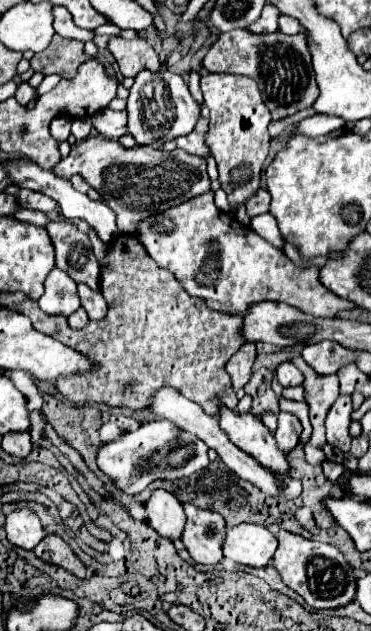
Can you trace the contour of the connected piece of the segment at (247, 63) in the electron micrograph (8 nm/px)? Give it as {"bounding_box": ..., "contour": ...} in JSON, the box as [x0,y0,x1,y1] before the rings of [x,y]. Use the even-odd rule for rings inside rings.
{"bounding_box":[203,30,319,120],"contour":[[[231,30],[221,34],[219,40],[209,48],[203,66],[209,72],[227,72],[253,78],[261,88],[273,120],[283,120],[303,108],[311,108],[319,96],[305,34],[285,36],[281,32],[251,34],[247,30]]]}

